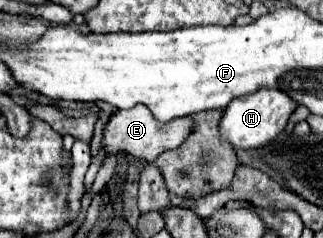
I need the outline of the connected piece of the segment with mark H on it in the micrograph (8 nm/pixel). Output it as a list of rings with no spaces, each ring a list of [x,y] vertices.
[[[257,90],[247,98],[235,98],[235,102],[231,102],[231,106],[227,106],[227,110],[223,112],[223,118],[219,122],[219,138],[235,150],[265,148],[283,132],[295,108],[297,104],[279,90]]]

